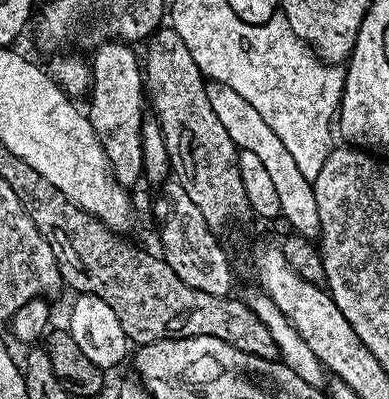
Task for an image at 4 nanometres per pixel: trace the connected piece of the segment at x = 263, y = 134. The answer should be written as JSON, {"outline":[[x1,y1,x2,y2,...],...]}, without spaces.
{"outline":[[209,81,206,85,206,93,213,113,220,118,221,125,224,126,236,147,240,151,256,154,264,162,264,168,272,178,272,184,276,187,276,194,280,200,280,216,293,225,296,234,310,239,316,238,319,233,320,217,317,212,314,184,312,180,302,176,297,161,293,161,289,149,282,144,281,137,277,137,277,133,269,128,261,113,258,113,245,97,241,97,230,87]]}

